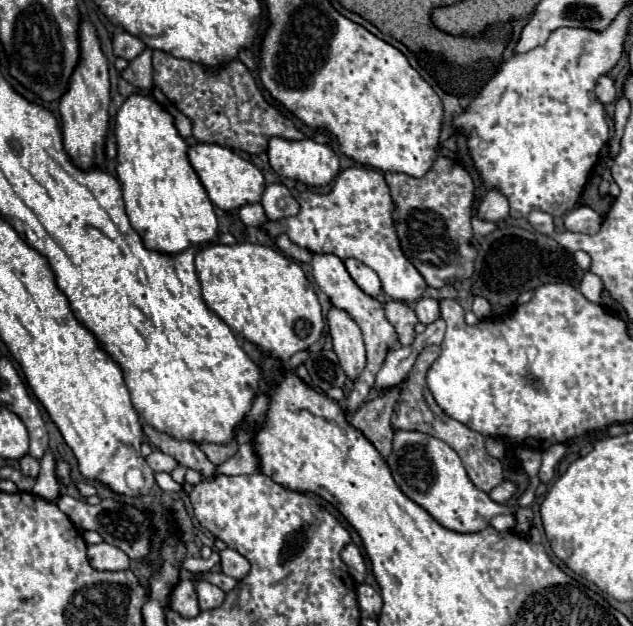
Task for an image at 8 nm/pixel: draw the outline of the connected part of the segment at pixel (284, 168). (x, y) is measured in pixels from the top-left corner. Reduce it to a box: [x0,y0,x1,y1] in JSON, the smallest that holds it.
[268,136,338,186]

